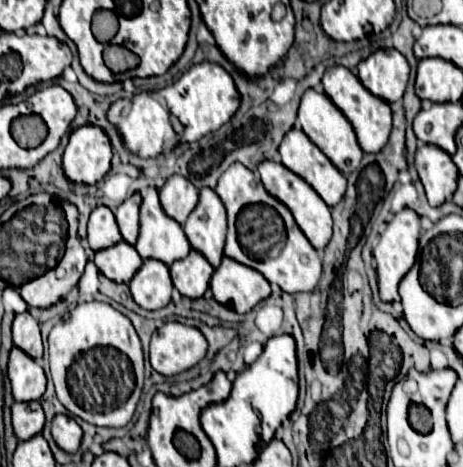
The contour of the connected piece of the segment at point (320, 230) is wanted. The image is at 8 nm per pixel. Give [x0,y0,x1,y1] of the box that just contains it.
[258,160,332,252]

